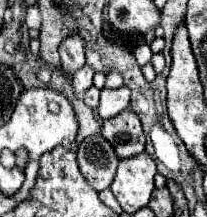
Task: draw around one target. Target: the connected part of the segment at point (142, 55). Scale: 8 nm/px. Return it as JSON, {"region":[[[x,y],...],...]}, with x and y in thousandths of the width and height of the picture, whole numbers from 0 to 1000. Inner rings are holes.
{"region":[[[681,198],[681,207],[662,207],[652,217],[652,235],[643,235],[643,253],[652,253],[652,272],[662,272],[662,290],[691,309],[691,300],[710,300],[720,281],[729,281],[729,217],[710,207],[710,198]]]}

